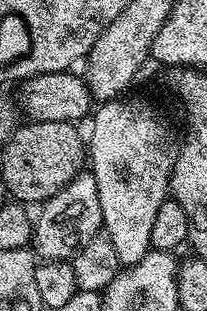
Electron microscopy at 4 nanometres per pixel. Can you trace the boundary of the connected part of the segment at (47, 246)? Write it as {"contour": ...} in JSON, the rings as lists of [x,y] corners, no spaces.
{"contour":[[[90,171],[80,172],[69,186],[65,186],[65,190],[49,198],[38,212],[33,224],[33,248],[43,255],[44,261],[70,261],[83,249],[85,242],[89,242],[89,238],[100,235],[103,226],[101,198],[97,194],[95,177]]]}

